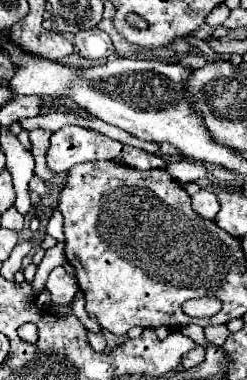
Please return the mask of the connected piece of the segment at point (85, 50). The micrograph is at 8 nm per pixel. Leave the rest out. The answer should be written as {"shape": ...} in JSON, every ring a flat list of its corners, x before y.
{"shape":[[89,28,89,30,75,34,75,48,81,56,85,56,87,60,93,60,93,62,115,54,111,36,99,28]]}

